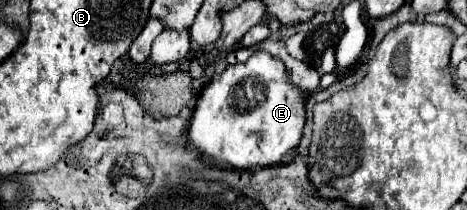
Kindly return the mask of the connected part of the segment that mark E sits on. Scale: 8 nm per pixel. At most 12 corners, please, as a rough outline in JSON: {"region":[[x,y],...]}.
{"region":[[259,50],[203,90],[189,144],[217,166],[281,164],[307,94]]}

